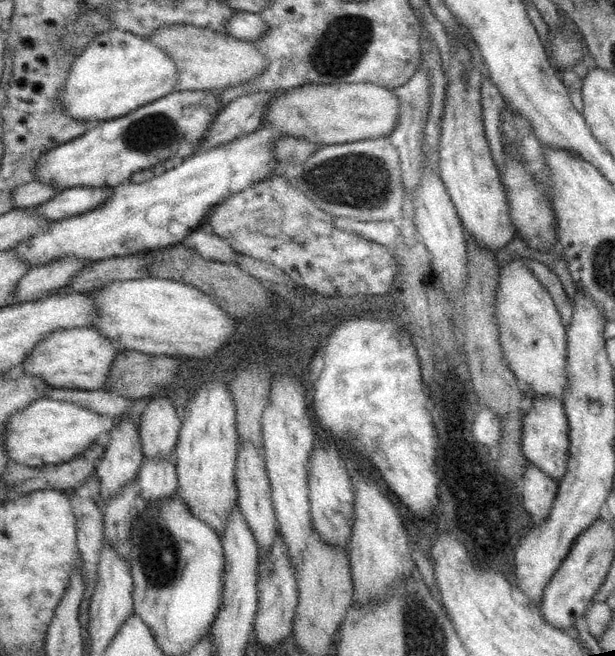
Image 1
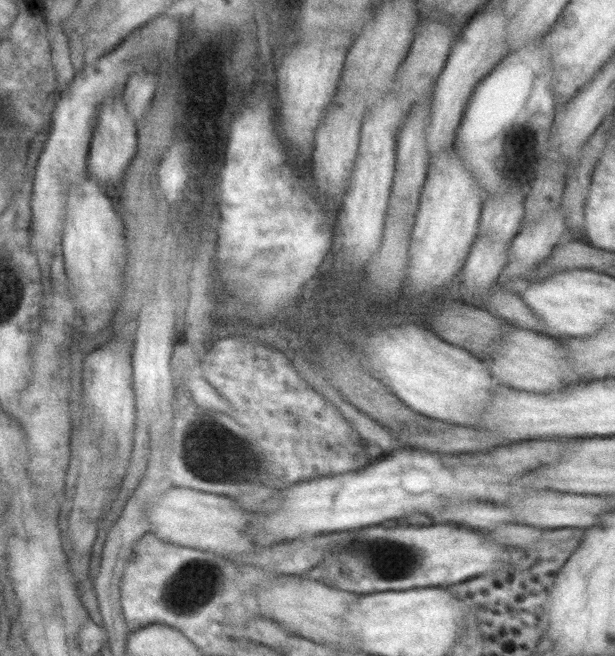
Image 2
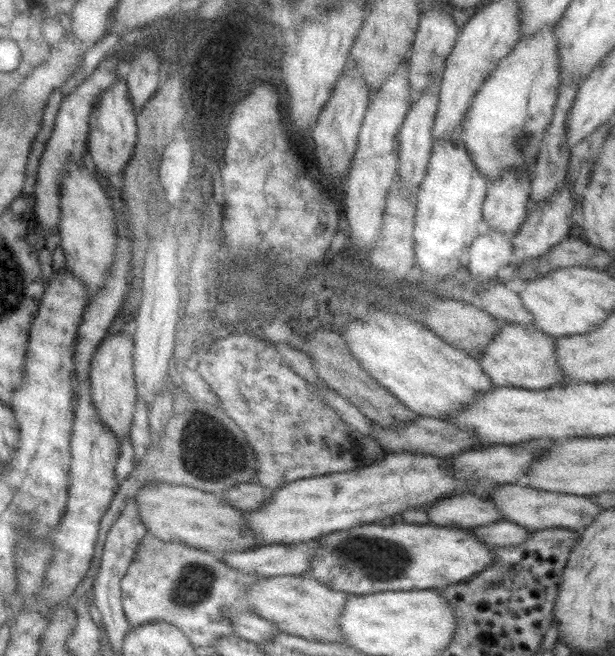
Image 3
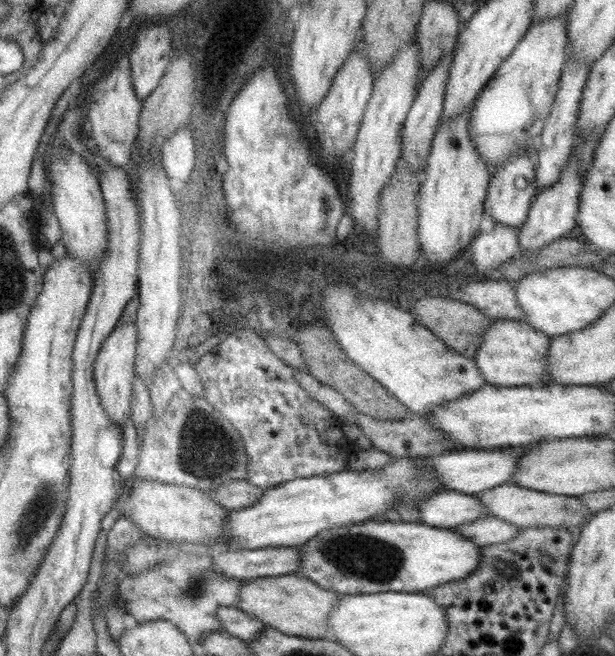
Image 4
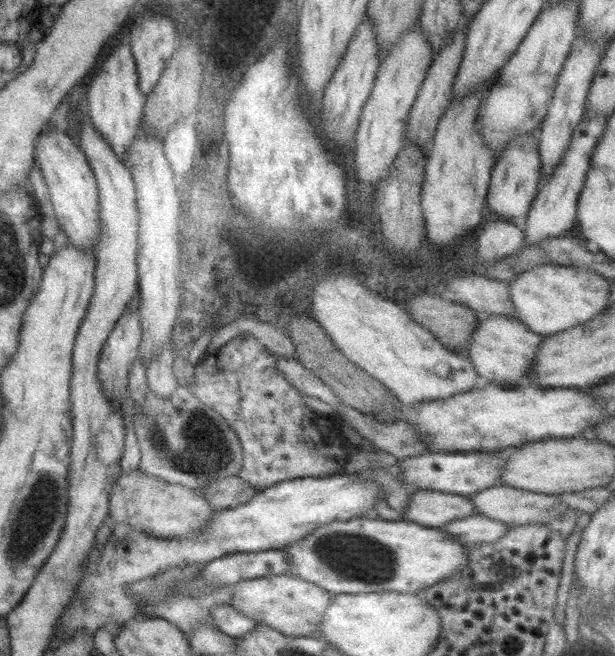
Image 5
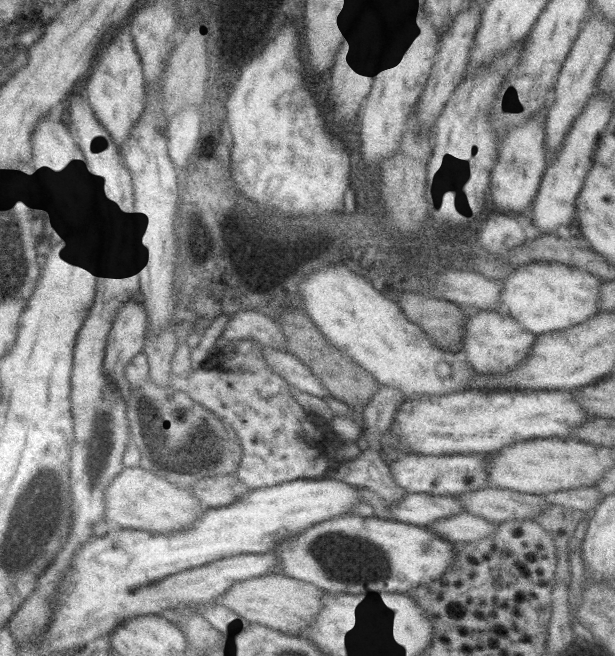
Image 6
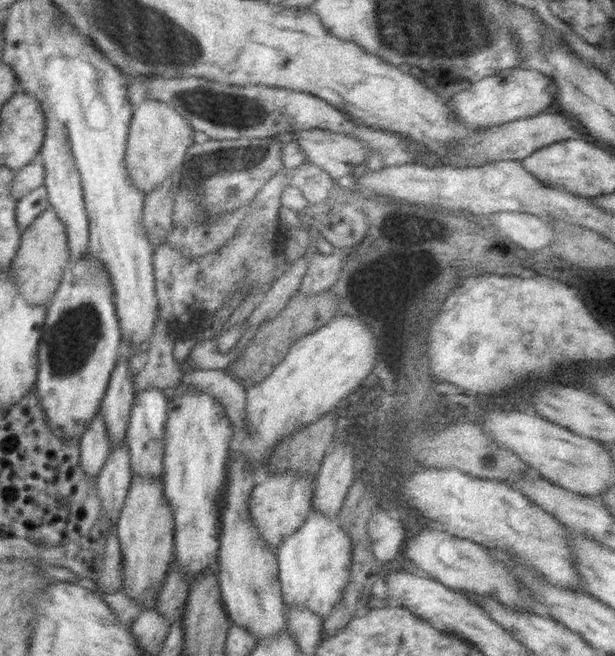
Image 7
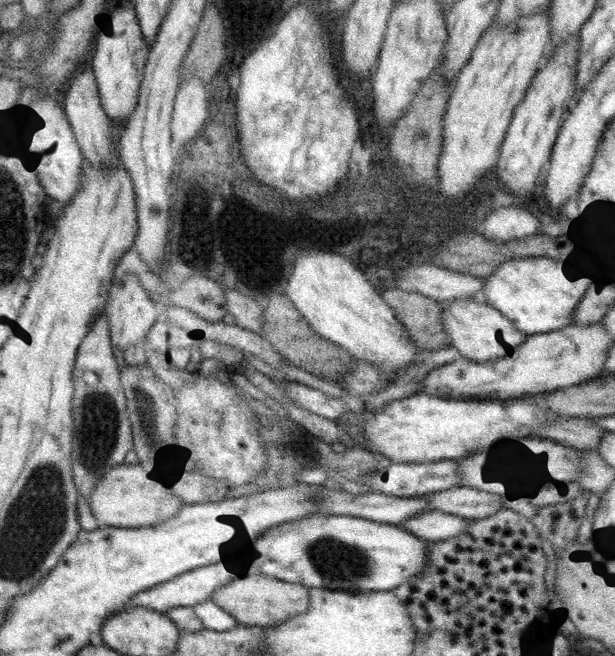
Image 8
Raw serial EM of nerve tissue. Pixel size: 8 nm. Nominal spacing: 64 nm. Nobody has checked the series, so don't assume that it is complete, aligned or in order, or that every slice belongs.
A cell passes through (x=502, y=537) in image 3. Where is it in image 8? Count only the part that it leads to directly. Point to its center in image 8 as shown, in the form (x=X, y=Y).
(x=432, y=526)

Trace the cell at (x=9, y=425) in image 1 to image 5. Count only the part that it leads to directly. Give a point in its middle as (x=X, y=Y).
(x=547, y=299)

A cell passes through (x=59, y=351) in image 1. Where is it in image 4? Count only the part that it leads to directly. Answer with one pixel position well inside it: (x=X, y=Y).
(x=512, y=354)

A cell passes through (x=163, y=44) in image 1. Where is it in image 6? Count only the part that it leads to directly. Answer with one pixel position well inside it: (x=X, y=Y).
(x=288, y=606)

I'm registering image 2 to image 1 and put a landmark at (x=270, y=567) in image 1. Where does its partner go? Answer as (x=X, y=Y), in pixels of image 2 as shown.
(x=413, y=110)

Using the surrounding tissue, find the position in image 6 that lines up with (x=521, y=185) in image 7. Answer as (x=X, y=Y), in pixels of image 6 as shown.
(x=142, y=132)

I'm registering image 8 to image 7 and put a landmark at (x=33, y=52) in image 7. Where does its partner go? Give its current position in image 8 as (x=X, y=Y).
(x=64, y=632)

